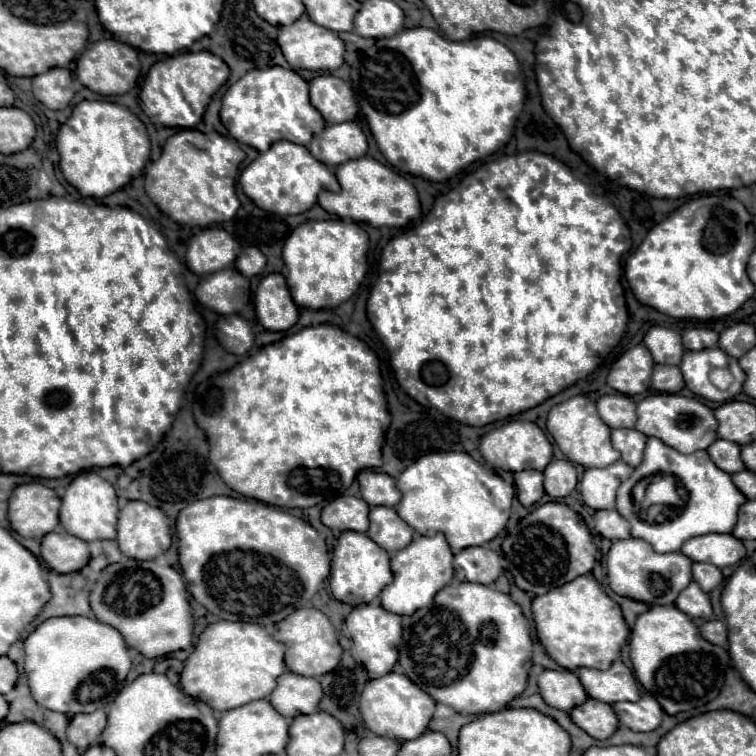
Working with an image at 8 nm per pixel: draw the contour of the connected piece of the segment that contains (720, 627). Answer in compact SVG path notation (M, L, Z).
M708 620L700 626L702 638L710 640L710 644L718 644L718 646L726 646L728 644L728 630L726 624L720 620Z

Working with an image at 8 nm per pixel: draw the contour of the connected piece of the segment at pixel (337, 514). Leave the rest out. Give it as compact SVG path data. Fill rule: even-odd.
M340 496L322 510L322 524L332 530L368 530L368 504L362 498Z

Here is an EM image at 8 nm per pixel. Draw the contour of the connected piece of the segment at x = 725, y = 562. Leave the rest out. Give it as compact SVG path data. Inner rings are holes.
M704 534L690 538L682 546L682 552L694 562L710 562L718 568L732 566L746 556L742 540L734 538L732 534Z

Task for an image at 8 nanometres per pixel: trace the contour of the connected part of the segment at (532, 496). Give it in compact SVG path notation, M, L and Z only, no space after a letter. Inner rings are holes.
M524 470L514 474L514 484L518 490L518 500L522 506L530 508L544 496L542 488L542 472L538 470Z

